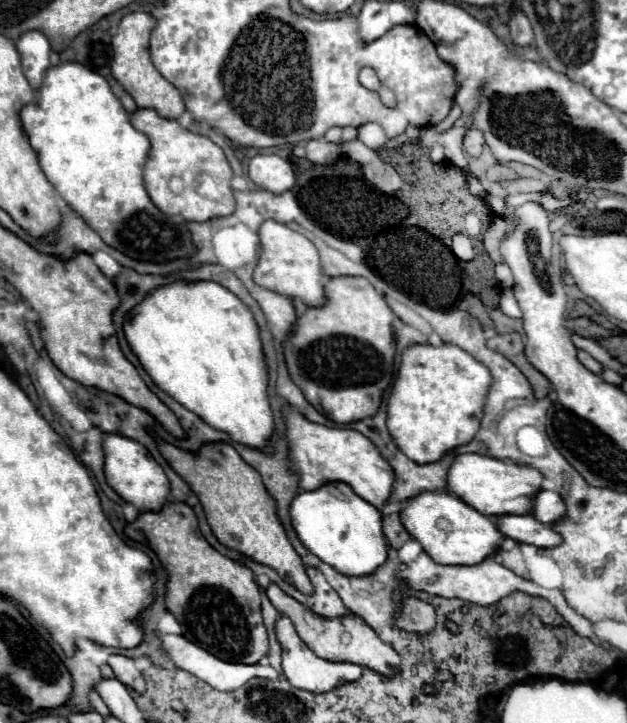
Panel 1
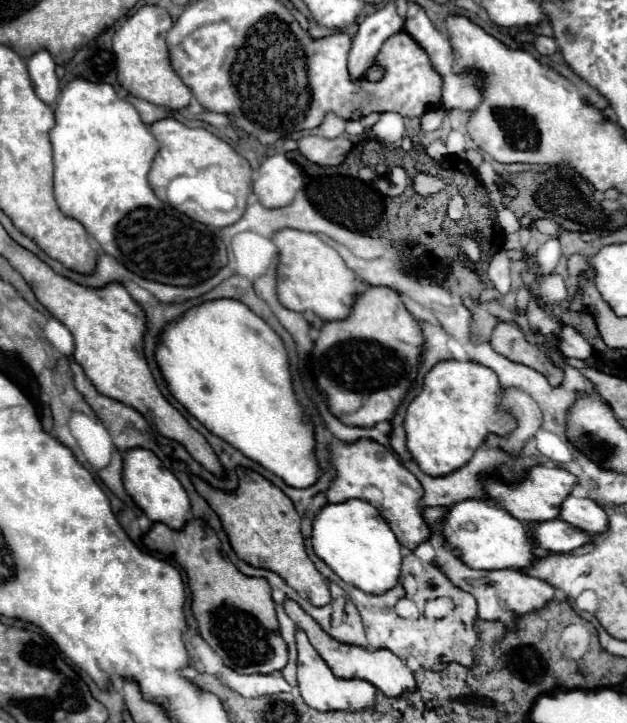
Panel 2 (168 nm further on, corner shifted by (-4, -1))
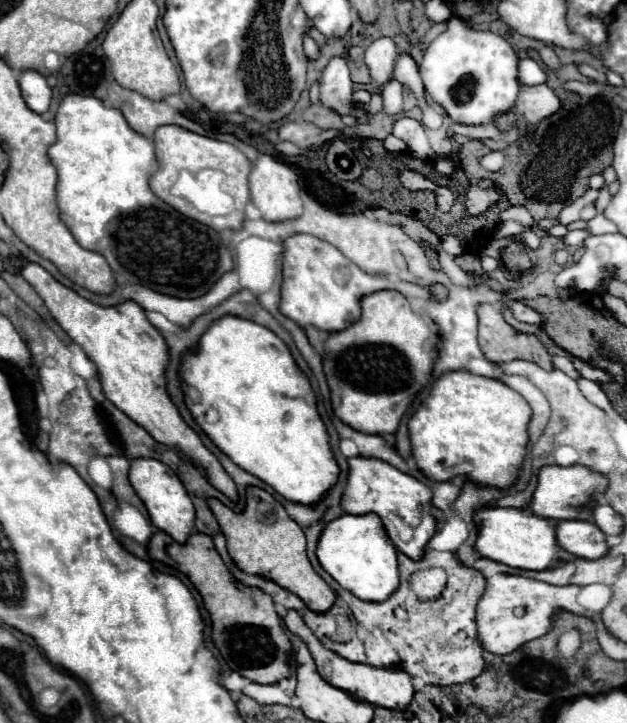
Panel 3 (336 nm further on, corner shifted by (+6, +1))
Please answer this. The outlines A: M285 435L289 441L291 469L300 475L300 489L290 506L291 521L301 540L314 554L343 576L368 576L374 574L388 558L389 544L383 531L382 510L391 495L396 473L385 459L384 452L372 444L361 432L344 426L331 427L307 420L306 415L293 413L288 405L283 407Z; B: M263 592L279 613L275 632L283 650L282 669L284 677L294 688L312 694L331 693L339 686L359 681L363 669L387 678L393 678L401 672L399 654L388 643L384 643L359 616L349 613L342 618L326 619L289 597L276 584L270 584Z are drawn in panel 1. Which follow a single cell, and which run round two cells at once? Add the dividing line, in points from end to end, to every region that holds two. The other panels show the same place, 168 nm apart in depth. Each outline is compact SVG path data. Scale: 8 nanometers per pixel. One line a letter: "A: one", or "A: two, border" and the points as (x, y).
A: two, border (301, 491), (315, 489), (324, 483), (342, 481), (366, 501), (369, 501), (380, 512)
B: two, border (279, 615), (284, 615), (299, 637), (323, 659), (348, 661), (363, 668)

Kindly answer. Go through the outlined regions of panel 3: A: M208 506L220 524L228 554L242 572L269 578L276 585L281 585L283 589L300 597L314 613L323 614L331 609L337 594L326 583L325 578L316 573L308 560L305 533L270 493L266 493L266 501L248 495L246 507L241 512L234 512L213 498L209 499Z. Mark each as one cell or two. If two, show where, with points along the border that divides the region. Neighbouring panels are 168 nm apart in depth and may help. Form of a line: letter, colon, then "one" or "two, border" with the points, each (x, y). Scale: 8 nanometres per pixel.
A: one

